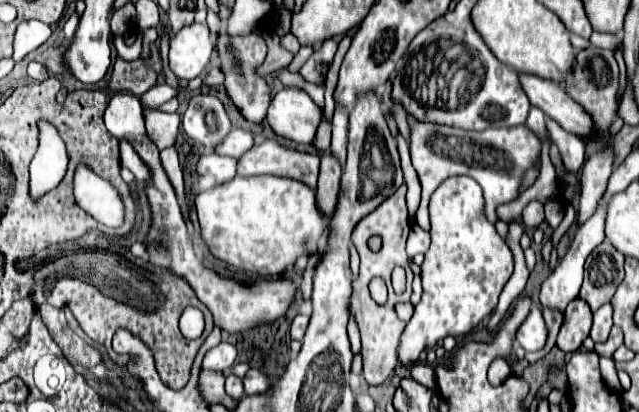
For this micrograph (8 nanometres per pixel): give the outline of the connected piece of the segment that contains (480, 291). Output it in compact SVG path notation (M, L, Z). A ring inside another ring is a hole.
M455 177L455 179L443 181L431 197L429 213L431 213L431 247L425 253L425 261L421 265L423 297L415 305L415 313L401 335L401 345L399 345L401 363L417 361L421 351L435 347L447 335L461 337L461 335L467 335L473 327L477 327L487 315L493 313L493 309L497 307L497 299L513 273L513 253L511 253L509 245L497 235L495 225L485 219L481 187L471 177ZM439 247L441 247L441 257L443 257L443 249L445 249L445 255L449 257L445 263L443 263L443 259L441 259L441 263L433 261L433 249L437 255Z

